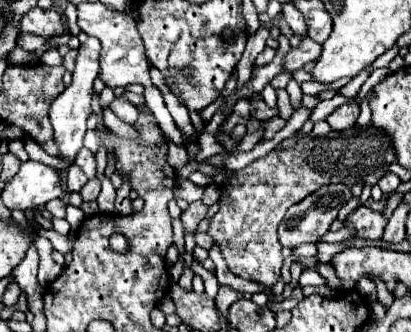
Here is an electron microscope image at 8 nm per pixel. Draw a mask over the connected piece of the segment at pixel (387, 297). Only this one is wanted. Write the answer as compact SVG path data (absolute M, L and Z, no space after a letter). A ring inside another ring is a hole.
M374 274L367 275L367 277L376 284L378 300L384 305L386 310L388 310L394 301L393 294L387 290L385 284Z

